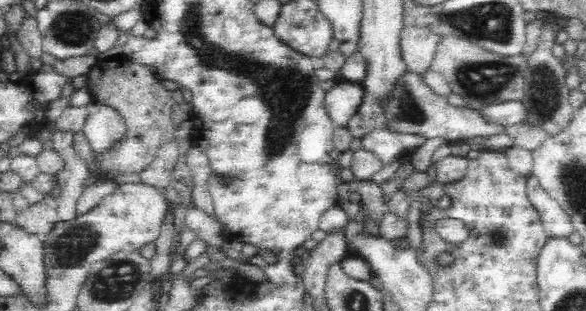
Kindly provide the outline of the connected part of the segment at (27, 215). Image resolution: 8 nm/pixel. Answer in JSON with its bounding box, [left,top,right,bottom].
[16,194,59,236]

